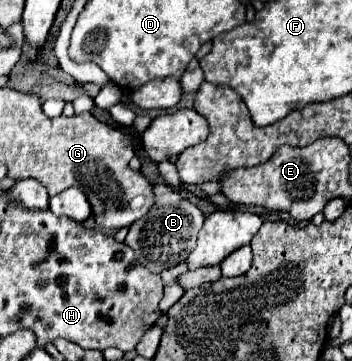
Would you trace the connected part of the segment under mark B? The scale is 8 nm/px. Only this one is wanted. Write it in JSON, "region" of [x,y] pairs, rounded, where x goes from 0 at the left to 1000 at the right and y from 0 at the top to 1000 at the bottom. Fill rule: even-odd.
{"region":[[[469,510],[435,515],[435,537],[440,537],[440,565],[429,587],[418,593],[418,604],[406,598],[401,609],[384,609],[372,620],[355,670],[389,698],[389,720],[401,737],[412,737],[429,753],[463,753],[531,720],[537,698],[554,687],[560,648],[577,626],[582,598],[548,560],[520,554],[503,532],[491,532]]]}

